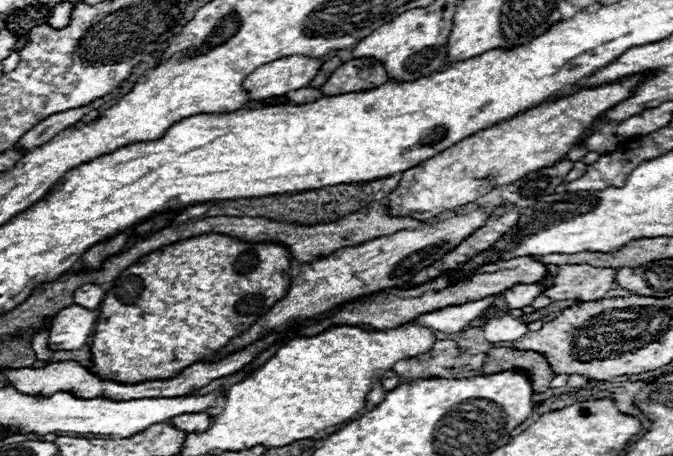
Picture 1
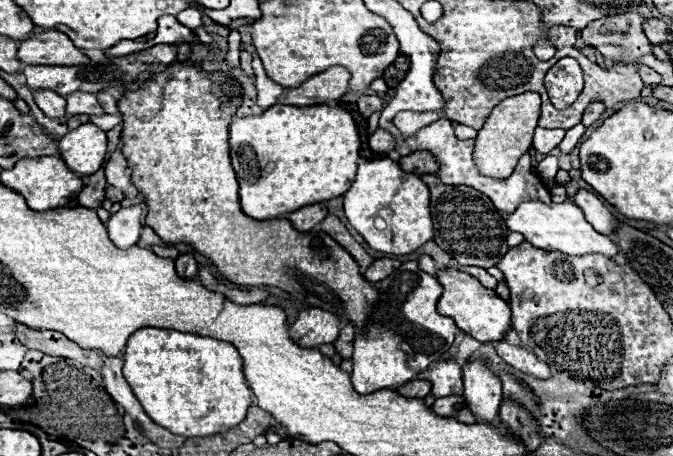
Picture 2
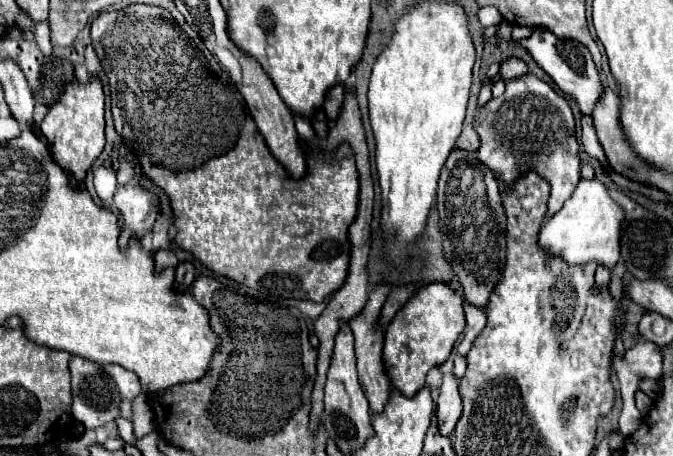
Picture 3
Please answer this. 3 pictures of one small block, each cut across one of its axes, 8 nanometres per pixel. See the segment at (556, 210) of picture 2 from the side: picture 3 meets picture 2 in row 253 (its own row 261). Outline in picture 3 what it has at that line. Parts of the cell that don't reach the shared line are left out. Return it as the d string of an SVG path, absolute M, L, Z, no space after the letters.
M596 178L580 180L576 192L570 200L566 200L562 210L542 224L538 248L550 258L562 258L568 266L598 262L612 270L616 260L620 260L620 220L622 208L608 196L606 186Z

